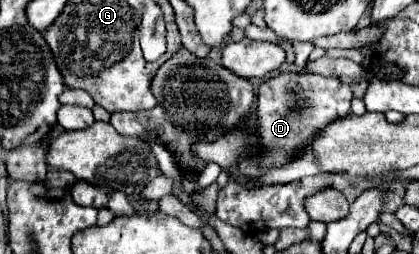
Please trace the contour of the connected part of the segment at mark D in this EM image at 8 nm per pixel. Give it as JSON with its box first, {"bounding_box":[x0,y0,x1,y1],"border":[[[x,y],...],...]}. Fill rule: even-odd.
{"bounding_box":[256,73,352,167],"border":[[[278,73],[272,79],[264,81],[260,85],[258,107],[256,107],[256,121],[260,127],[258,133],[260,133],[260,143],[264,149],[260,157],[262,163],[266,167],[280,167],[280,165],[290,163],[290,155],[294,155],[294,151],[300,149],[304,143],[310,143],[312,135],[316,135],[318,129],[350,113],[350,99],[352,99],[350,85],[340,81],[338,77],[322,77],[322,75],[308,75],[308,73]]]}

